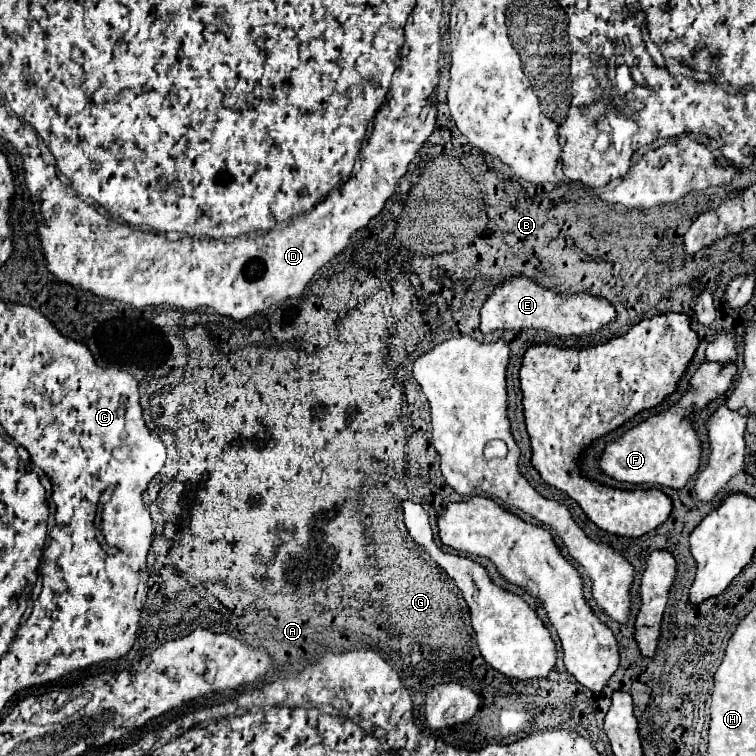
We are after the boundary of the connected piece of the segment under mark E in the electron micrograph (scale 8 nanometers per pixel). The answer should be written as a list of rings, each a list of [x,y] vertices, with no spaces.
[[[514,276],[498,284],[486,302],[480,308],[480,330],[482,334],[490,334],[496,330],[522,330],[522,328],[542,328],[558,336],[578,336],[592,334],[600,330],[604,324],[616,318],[614,306],[604,300],[584,292],[564,294],[552,288],[540,286],[536,280],[528,276]]]

